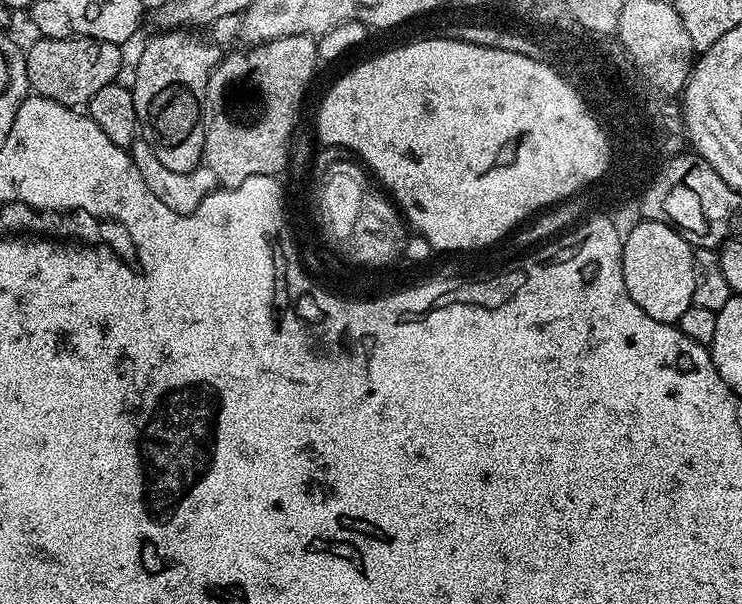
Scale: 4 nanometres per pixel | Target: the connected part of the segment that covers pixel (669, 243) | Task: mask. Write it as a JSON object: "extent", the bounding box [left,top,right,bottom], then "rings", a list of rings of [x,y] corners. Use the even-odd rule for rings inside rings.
{"extent":[622,219,694,325],"rings":[[[641,219],[623,237],[622,274],[630,298],[658,322],[675,325],[686,314],[694,298],[694,248],[675,228]]]}

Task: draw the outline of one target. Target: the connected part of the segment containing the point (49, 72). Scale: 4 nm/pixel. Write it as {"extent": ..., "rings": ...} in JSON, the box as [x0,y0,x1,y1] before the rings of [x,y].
{"extent":[24,36,124,108],"rings":[[[75,36],[74,38],[54,38],[53,40],[46,40],[41,38],[38,42],[34,43],[34,46],[30,46],[26,50],[24,61],[26,62],[26,74],[28,75],[28,86],[29,89],[37,96],[44,96],[47,100],[53,100],[59,104],[65,104],[67,108],[76,108],[77,106],[87,105],[90,98],[94,98],[94,94],[98,94],[98,90],[102,90],[102,86],[107,84],[117,83],[118,77],[116,76],[120,72],[120,67],[124,64],[124,56],[122,53],[121,45],[115,44],[114,42],[102,42],[101,40],[95,40],[89,36]]]}

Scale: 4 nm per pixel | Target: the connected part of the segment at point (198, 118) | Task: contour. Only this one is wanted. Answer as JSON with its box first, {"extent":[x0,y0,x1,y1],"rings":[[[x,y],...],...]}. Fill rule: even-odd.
{"extent":[130,30,222,173],"rings":[[[160,30],[144,44],[140,52],[140,65],[136,68],[136,77],[130,80],[137,125],[141,137],[154,150],[162,166],[178,173],[189,173],[201,165],[204,155],[206,122],[204,119],[204,101],[207,101],[206,86],[214,68],[222,59],[222,48],[204,40],[192,30]]]}

